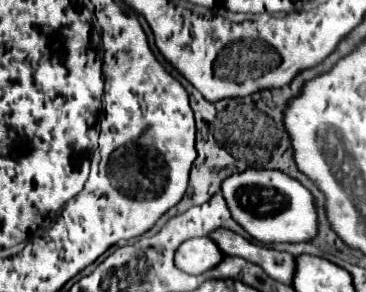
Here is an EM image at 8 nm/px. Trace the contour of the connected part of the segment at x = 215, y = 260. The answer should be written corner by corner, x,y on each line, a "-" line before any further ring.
210,237
188,239
176,251
176,265
190,275
200,275
216,267
222,259
224,253
216,247
216,243
212,243

